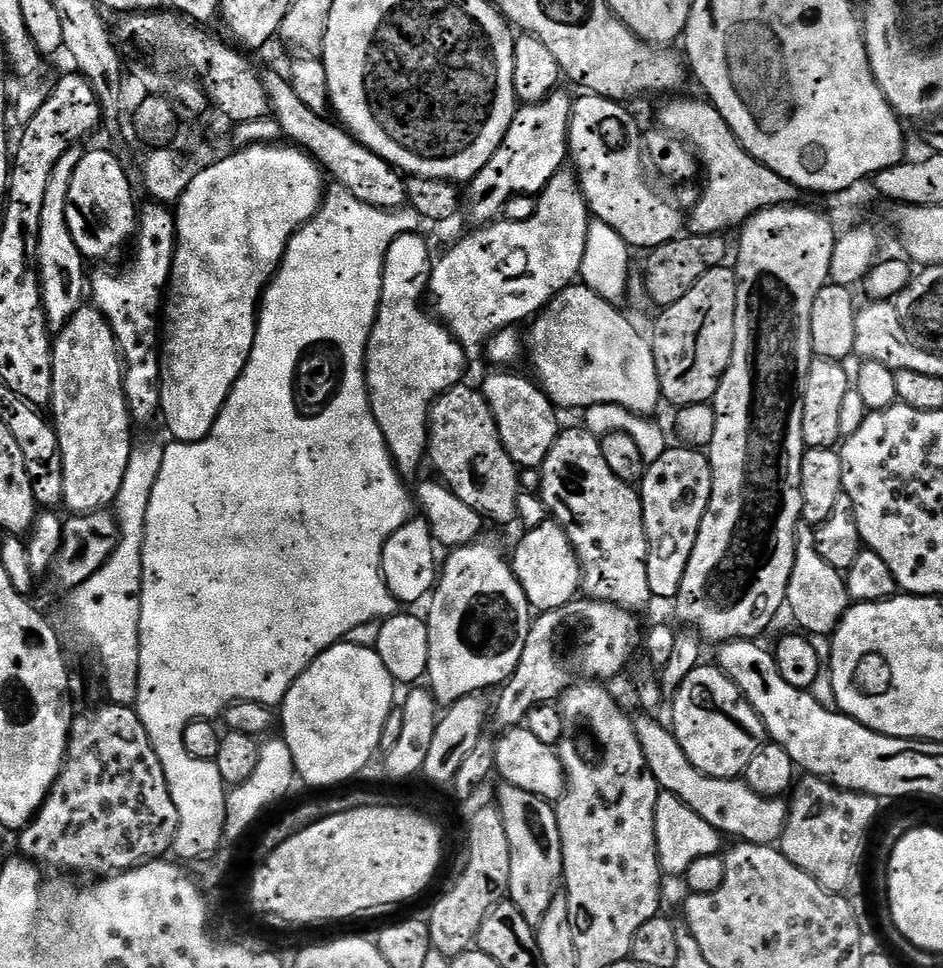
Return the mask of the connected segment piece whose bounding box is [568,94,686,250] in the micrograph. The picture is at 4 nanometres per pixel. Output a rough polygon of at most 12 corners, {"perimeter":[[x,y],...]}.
{"perimeter":[[577,95],[568,155],[589,213],[629,248],[681,235],[648,185],[636,120]]}

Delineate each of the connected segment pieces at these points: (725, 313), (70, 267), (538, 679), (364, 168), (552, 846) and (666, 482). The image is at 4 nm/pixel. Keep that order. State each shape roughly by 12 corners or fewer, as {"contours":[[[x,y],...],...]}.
{"contours":[[[711,268],[650,341],[660,395],[715,401],[732,361],[736,274]],[[85,147],[66,150],[41,211],[40,289],[49,327],[83,305],[85,261],[66,224]],[[577,598],[539,613],[494,700],[500,730],[577,680],[612,682],[635,611]],[[265,67],[271,119],[366,206],[408,204],[405,177],[314,114]],[[501,783],[507,899],[546,918],[564,878],[555,807]],[[665,449],[638,488],[655,599],[675,599],[713,490],[699,449]]]}

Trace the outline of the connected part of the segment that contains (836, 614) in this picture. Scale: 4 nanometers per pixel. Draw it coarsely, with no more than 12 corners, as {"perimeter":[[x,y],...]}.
{"perimeter":[[796,528],[786,601],[801,633],[831,637],[848,613],[848,582]]}

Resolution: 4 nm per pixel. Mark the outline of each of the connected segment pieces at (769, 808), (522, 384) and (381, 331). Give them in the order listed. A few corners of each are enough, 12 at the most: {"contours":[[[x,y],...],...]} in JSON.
{"contours":[[[634,723],[661,789],[725,837],[775,845],[788,800],[710,778],[667,723]],[[512,370],[482,391],[504,449],[539,469],[562,431],[535,379]],[[420,232],[390,242],[364,351],[396,468],[428,455],[428,413],[465,379],[464,345],[426,300]]]}

